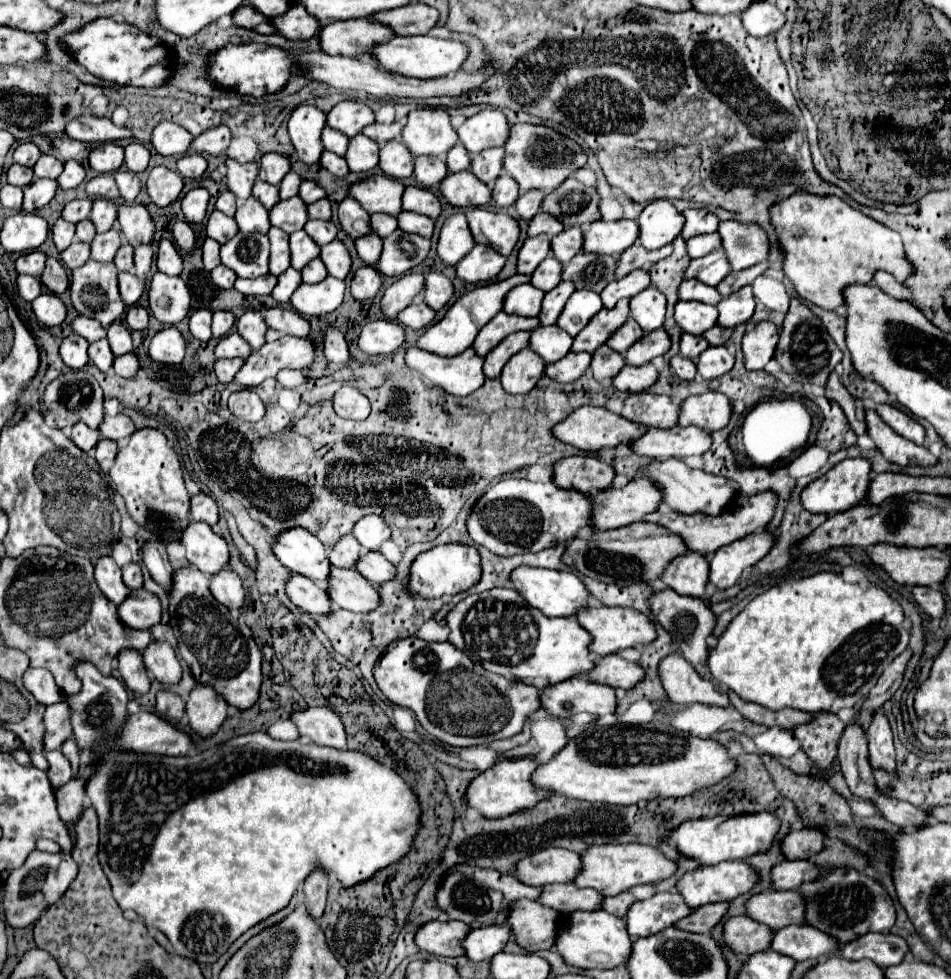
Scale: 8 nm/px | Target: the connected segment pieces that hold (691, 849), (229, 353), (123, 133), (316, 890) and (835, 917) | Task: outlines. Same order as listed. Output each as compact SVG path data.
M771 812L759 814L745 814L745 816L715 816L715 818L701 818L701 820L687 820L679 828L675 828L667 842L677 848L679 854L695 858L703 866L715 866L723 860L745 860L753 854L767 852L781 828L781 822Z
M235 330L231 334L227 334L225 338L221 338L221 342L215 348L215 356L217 358L247 358L253 352L253 348L249 346L249 342L239 336Z
M79 116L71 120L67 124L67 134L81 142L113 142L133 136L129 128L119 128L109 118L97 116Z
M315 870L303 884L303 894L307 902L307 912L311 918L319 920L323 910L325 910L325 900L327 900L327 886L329 886L329 874Z
M837 868L829 872L825 878L817 882L807 882L799 888L807 904L807 924L815 926L821 932L827 932L847 944L857 936L865 936L867 932L889 932L895 924L895 906L885 888L865 874L859 874L855 868Z

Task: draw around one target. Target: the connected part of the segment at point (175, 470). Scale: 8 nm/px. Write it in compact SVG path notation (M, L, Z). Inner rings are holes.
M155 428L137 430L129 440L121 444L119 454L115 458L115 466L111 468L109 476L115 482L117 492L123 496L127 512L139 526L141 534L151 534L153 538L165 544L181 540L181 532L191 524L191 496L185 488L181 462L175 450L167 444L163 432Z

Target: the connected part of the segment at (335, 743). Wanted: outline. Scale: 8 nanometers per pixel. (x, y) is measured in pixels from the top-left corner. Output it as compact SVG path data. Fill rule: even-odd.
M307 708L295 712L291 720L297 724L299 734L311 742L345 750L345 726L331 708Z

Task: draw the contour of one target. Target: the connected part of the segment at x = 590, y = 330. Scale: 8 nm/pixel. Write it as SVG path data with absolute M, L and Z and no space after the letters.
M619 300L611 310L603 308L601 312L597 312L597 316L593 316L593 320L575 336L573 342L573 352L589 352L593 354L599 346L603 346L609 336L613 336L613 332L617 328L621 328L621 324L625 324L625 320L629 318L629 300Z

